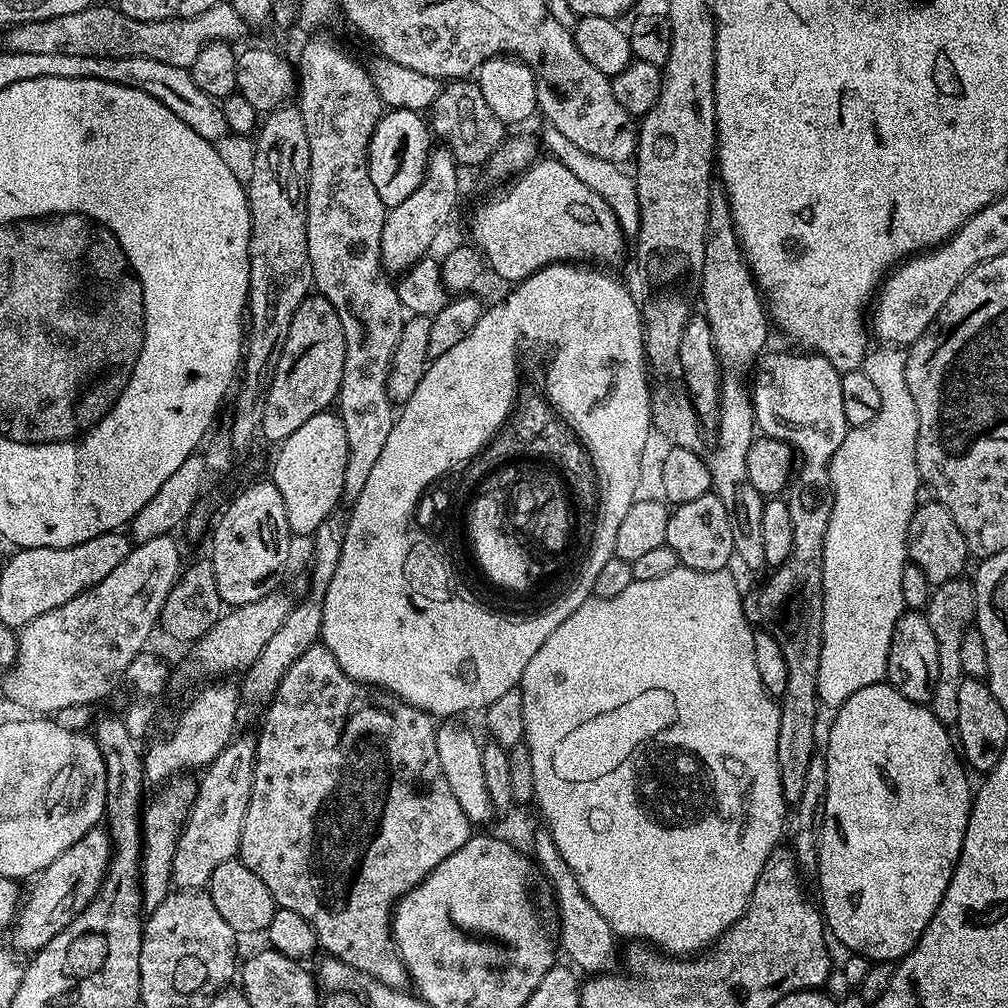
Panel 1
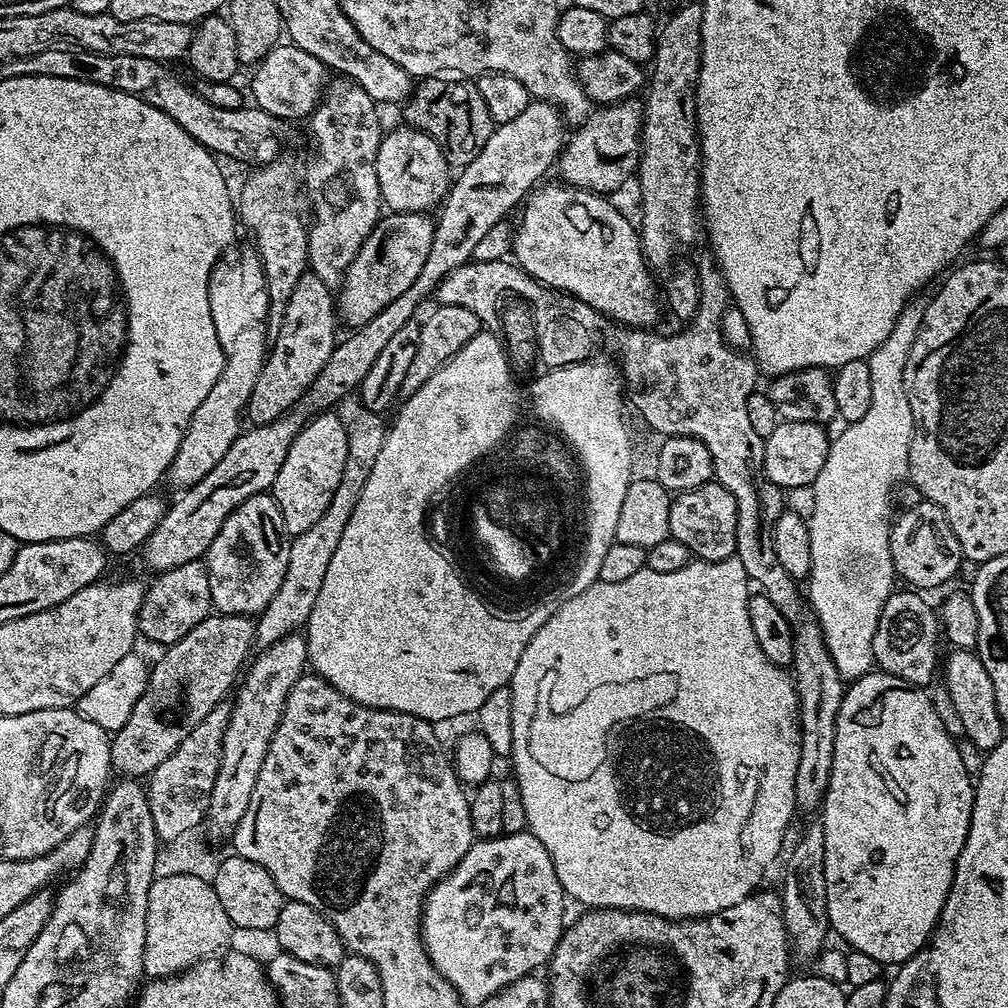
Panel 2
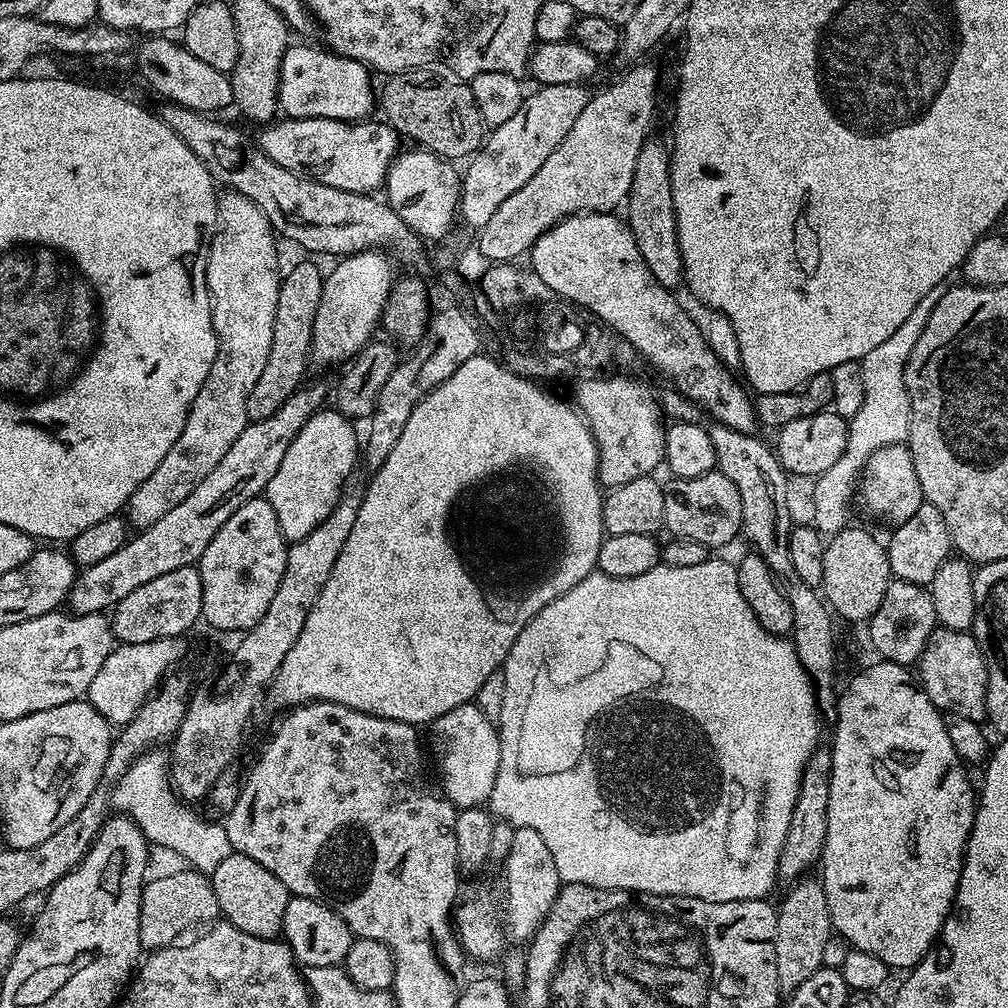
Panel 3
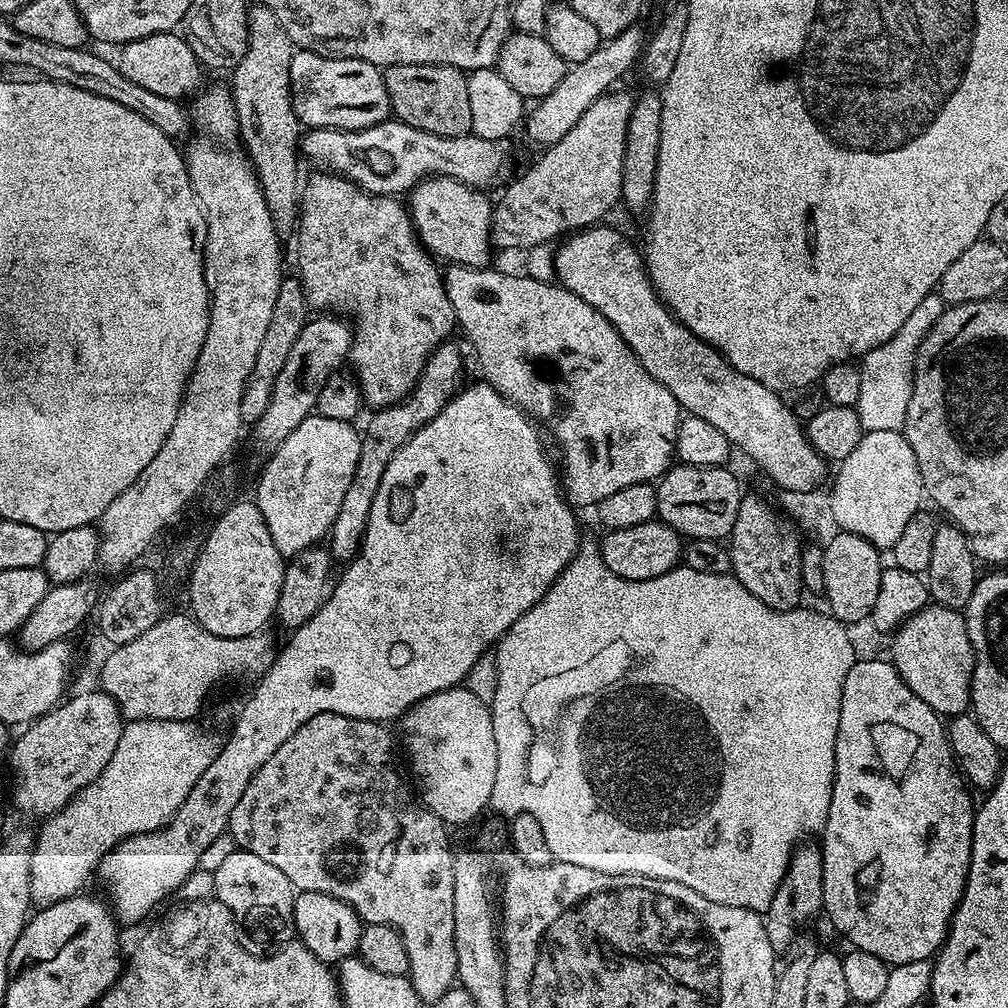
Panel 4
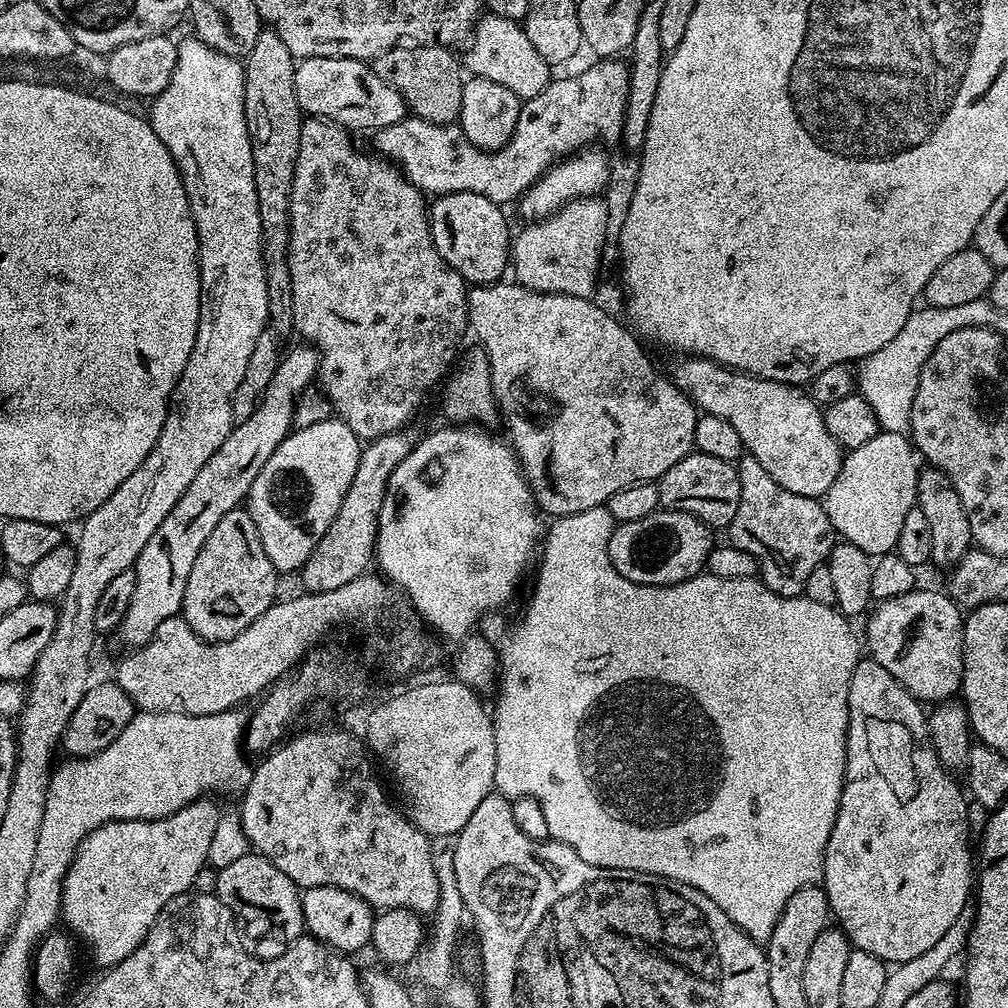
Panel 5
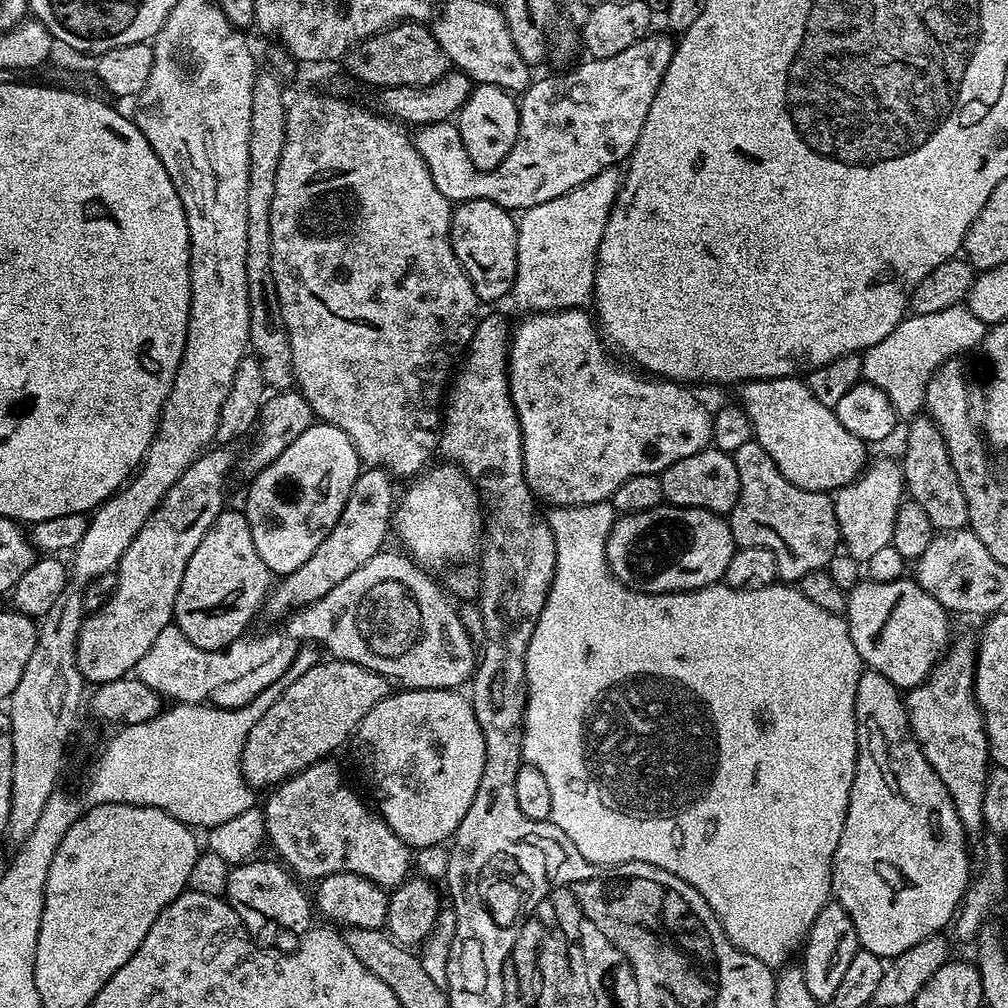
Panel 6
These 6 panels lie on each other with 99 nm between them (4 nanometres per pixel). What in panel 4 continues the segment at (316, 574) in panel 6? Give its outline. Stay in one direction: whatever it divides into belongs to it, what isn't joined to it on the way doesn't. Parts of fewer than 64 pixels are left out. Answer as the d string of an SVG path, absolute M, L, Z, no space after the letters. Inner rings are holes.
M452 343L439 344L430 354L418 382L408 391L408 395L389 408L373 411L368 425L362 428L358 466L354 470L354 478L350 478L346 495L342 497L338 518L334 518L326 537L333 561L347 562L360 549L360 540L364 537L366 522L370 518L370 506L374 502L374 494L378 494L378 482L382 482L382 474L386 474L386 466L390 466L390 458L394 458L394 454L398 454L401 446L418 429L426 426L426 422L435 418L456 395L461 383L460 371L464 368L464 360L460 357L459 346Z

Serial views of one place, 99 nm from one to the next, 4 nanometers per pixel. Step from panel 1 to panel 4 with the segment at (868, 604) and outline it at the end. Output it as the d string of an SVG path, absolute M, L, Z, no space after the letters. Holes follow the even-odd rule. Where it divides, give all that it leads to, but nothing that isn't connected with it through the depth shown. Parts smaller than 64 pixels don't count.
M937 294L922 298L918 307L911 312L910 318L902 322L898 334L890 338L890 342L882 342L882 346L874 346L859 361L858 367L862 378L862 390L858 394L858 402L854 405L858 418L865 432L890 430L899 432L906 422L906 406L910 406L912 393L912 377L916 374L916 355L930 330L942 318L946 305Z

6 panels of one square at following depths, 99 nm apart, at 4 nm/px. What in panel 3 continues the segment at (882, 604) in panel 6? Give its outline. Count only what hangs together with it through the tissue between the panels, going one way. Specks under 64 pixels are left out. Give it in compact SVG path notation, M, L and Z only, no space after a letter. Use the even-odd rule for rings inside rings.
M937 627L930 634L918 661L918 684L934 702L941 713L953 712L962 718L983 721L988 715L986 710L986 690L988 671L980 643L971 631L959 632L949 628Z

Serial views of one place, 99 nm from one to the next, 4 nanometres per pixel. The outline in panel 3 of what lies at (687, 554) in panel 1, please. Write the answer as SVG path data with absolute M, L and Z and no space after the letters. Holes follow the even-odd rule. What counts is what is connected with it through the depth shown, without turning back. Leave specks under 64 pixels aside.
M707 472L698 478L669 479L664 489L665 494L665 529L672 531L673 537L702 542L709 550L716 550L728 544L744 524L742 514L742 494L738 494L738 486L726 478L721 472Z

